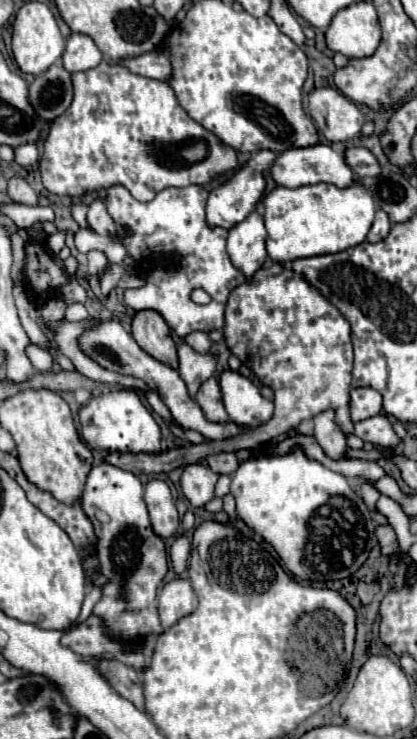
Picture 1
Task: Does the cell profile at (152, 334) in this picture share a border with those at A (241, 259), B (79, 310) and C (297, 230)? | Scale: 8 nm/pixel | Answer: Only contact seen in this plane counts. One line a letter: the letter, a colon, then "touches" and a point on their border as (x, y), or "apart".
A: apart
B: apart
C: apart

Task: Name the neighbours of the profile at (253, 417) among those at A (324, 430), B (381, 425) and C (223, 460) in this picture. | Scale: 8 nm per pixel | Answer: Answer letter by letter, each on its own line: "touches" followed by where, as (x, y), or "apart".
A: apart
B: apart
C: apart

